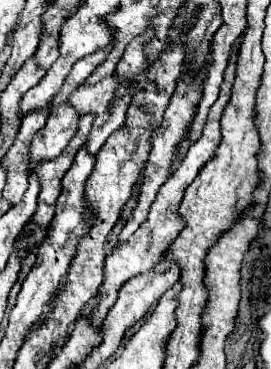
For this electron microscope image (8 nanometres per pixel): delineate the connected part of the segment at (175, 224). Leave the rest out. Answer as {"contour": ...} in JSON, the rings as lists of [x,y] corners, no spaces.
{"contour":[[[242,36],[234,42],[234,48],[230,52],[230,62],[228,62],[228,68],[226,68],[226,78],[222,82],[222,88],[220,88],[220,96],[218,100],[214,102],[214,106],[210,108],[208,112],[208,120],[204,124],[204,130],[202,130],[202,136],[192,142],[192,146],[188,148],[188,154],[184,156],[184,160],[180,162],[178,170],[166,180],[166,184],[160,188],[156,200],[152,202],[150,206],[150,214],[146,218],[146,222],[142,222],[142,226],[124,242],[120,242],[120,246],[114,250],[114,254],[110,254],[106,258],[106,264],[104,264],[104,282],[100,286],[100,294],[96,298],[102,298],[102,302],[98,302],[98,318],[104,318],[108,314],[108,310],[114,306],[116,298],[118,298],[118,290],[134,276],[150,270],[150,266],[154,266],[154,258],[158,258],[158,250],[166,250],[166,246],[180,234],[180,230],[186,226],[184,218],[178,214],[178,206],[182,202],[182,196],[184,196],[184,190],[186,186],[190,186],[190,182],[200,174],[200,170],[204,168],[204,164],[208,160],[214,158],[214,150],[218,148],[218,144],[222,142],[222,134],[220,134],[220,116],[222,116],[222,110],[224,106],[228,104],[230,100],[230,94],[232,94],[232,84],[234,84],[234,70],[236,70],[236,60],[238,60],[238,50],[240,50],[240,44],[242,44]]]}

